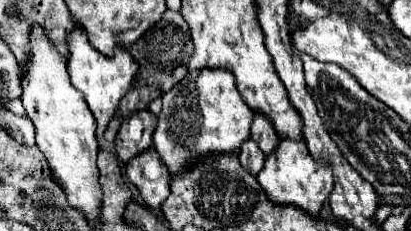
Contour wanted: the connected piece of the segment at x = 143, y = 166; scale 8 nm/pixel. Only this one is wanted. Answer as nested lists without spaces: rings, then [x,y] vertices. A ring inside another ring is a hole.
[[[148,148],[140,156],[132,158],[126,164],[126,176],[140,190],[148,208],[162,208],[170,192],[170,172],[154,148]]]

